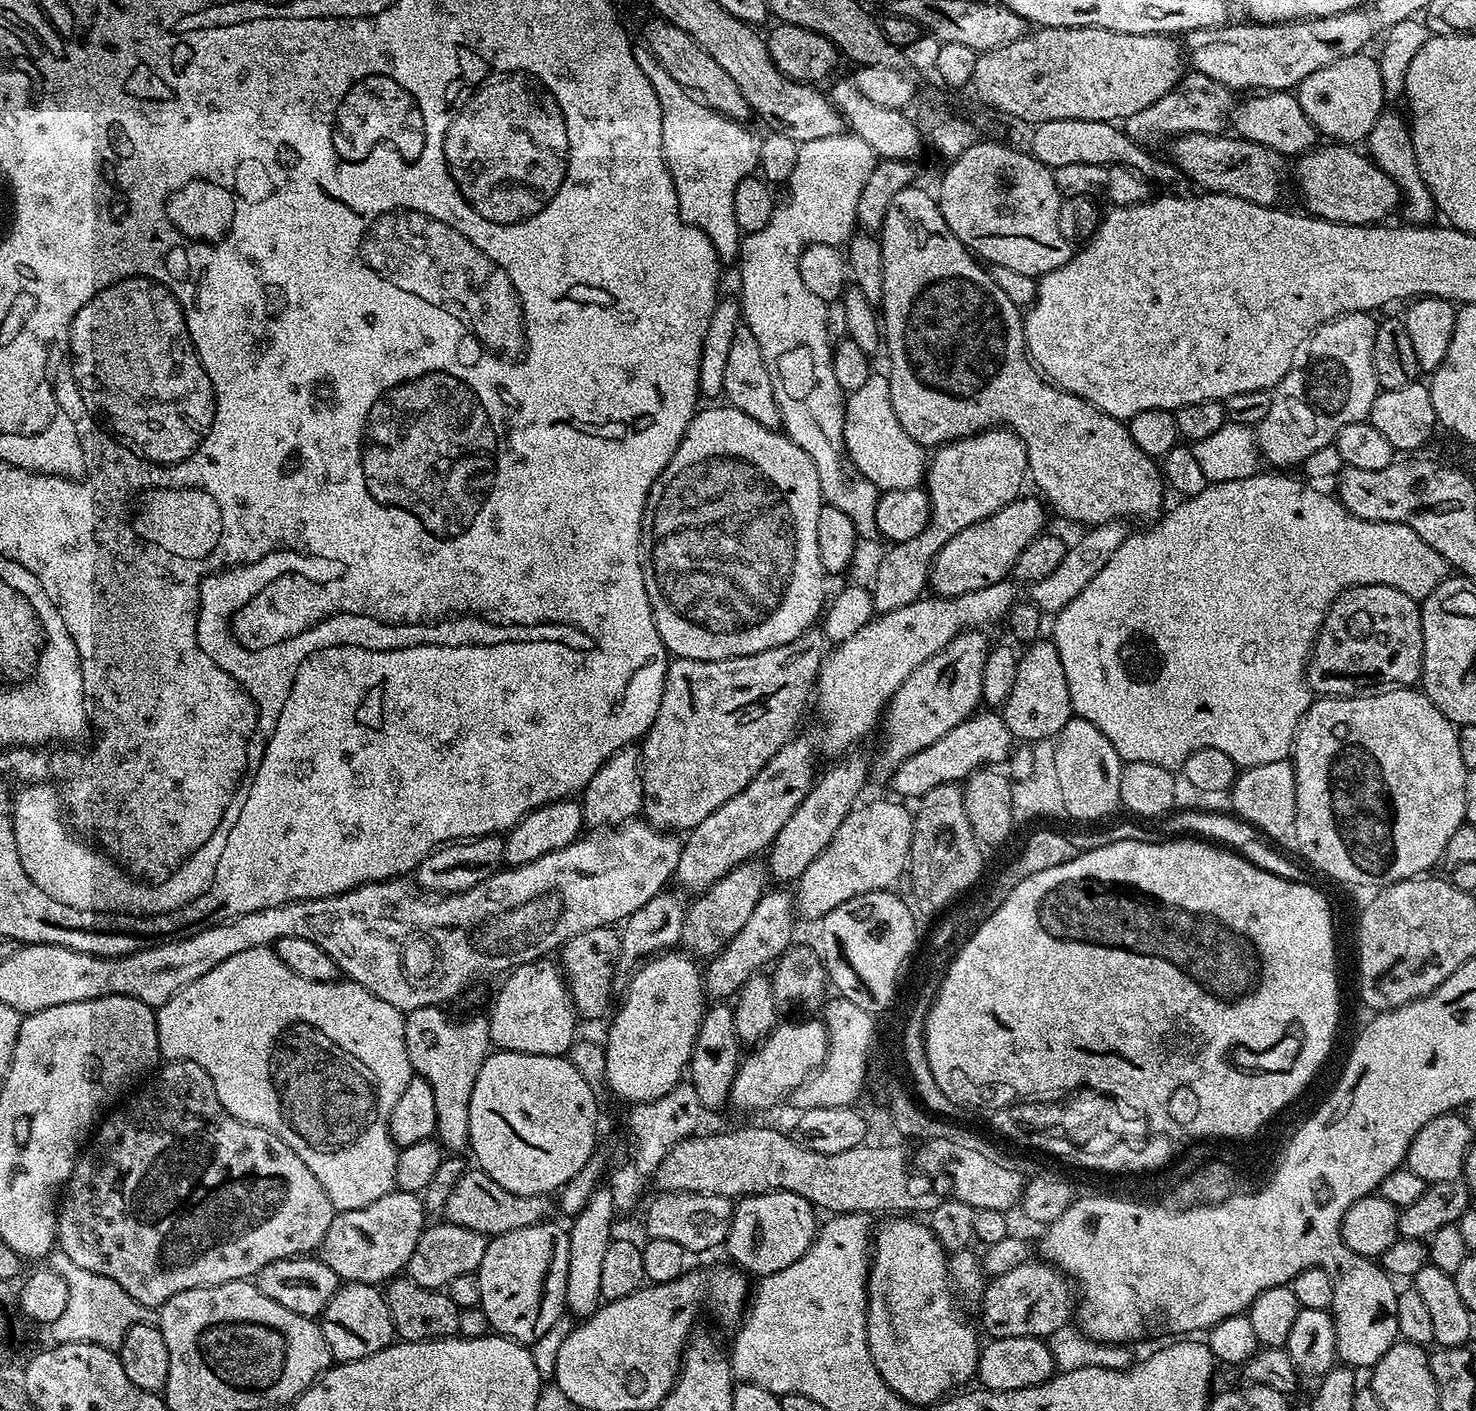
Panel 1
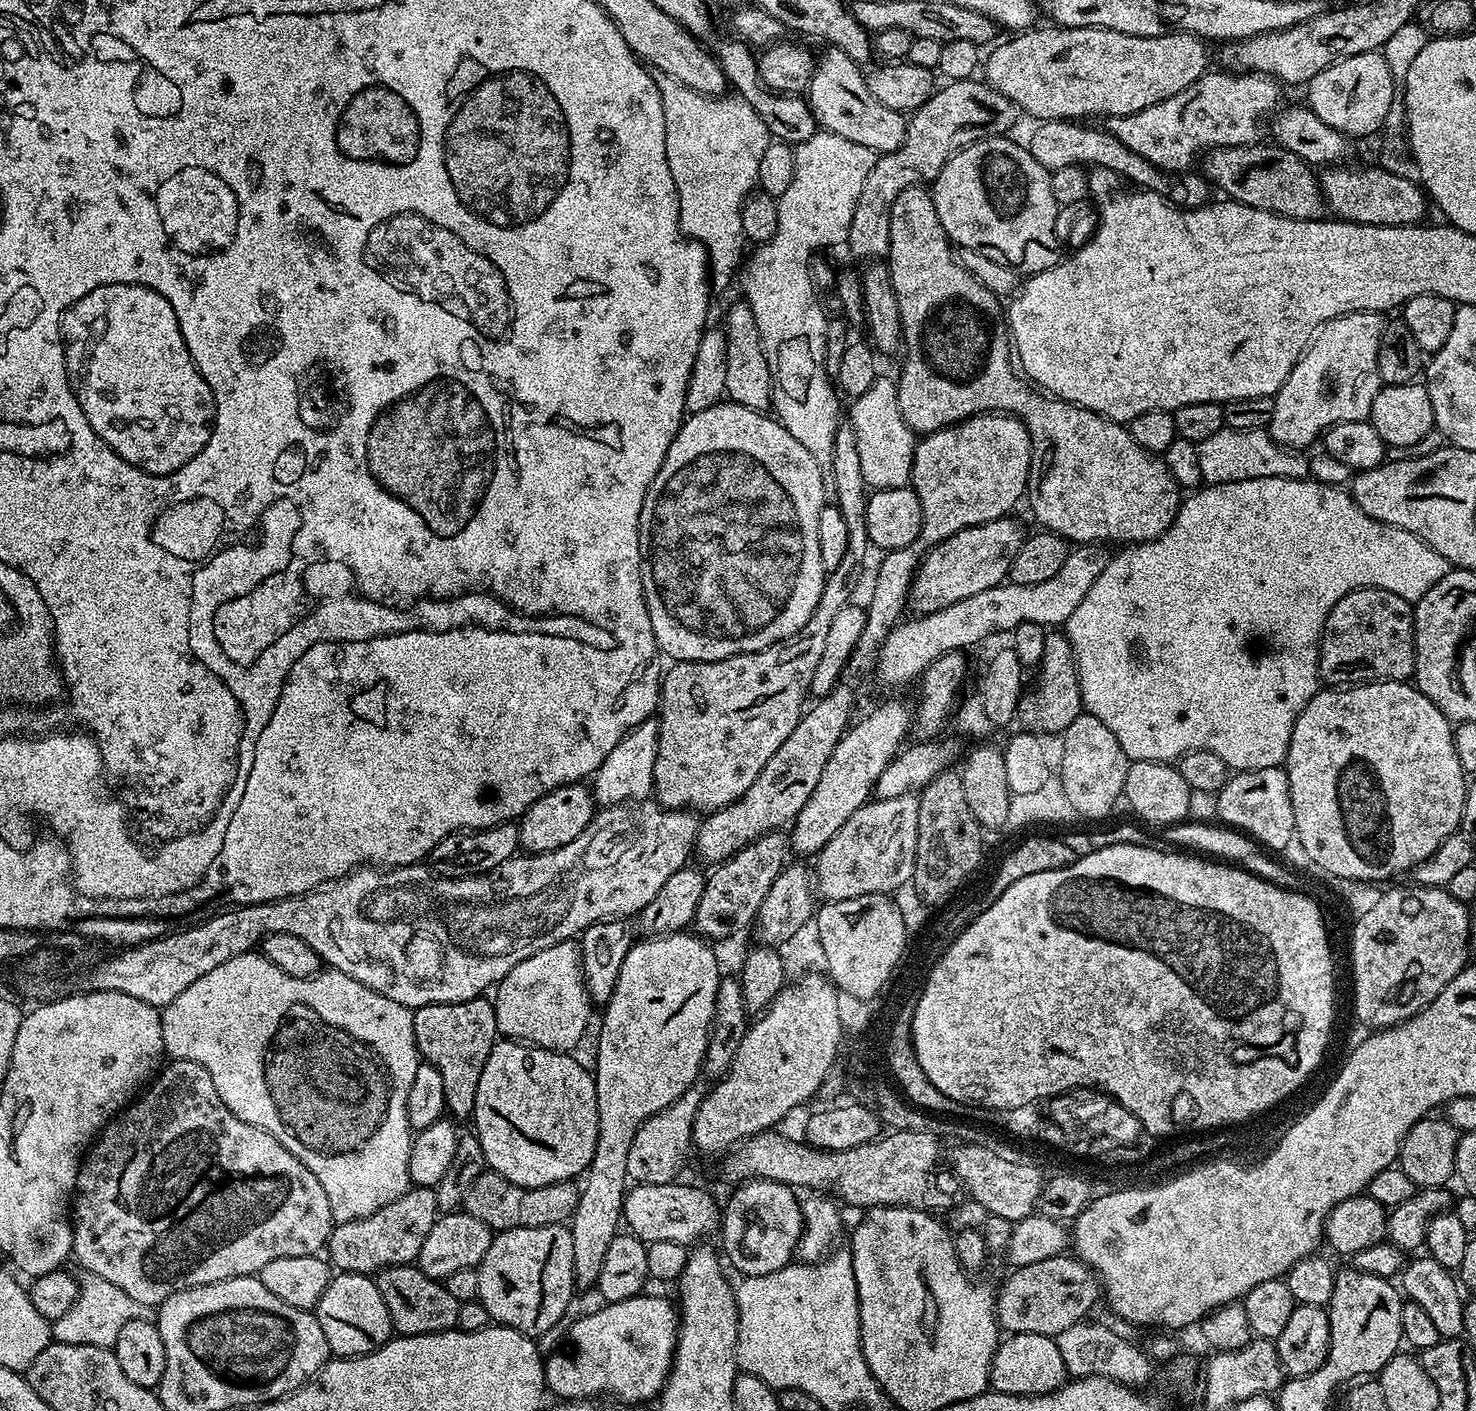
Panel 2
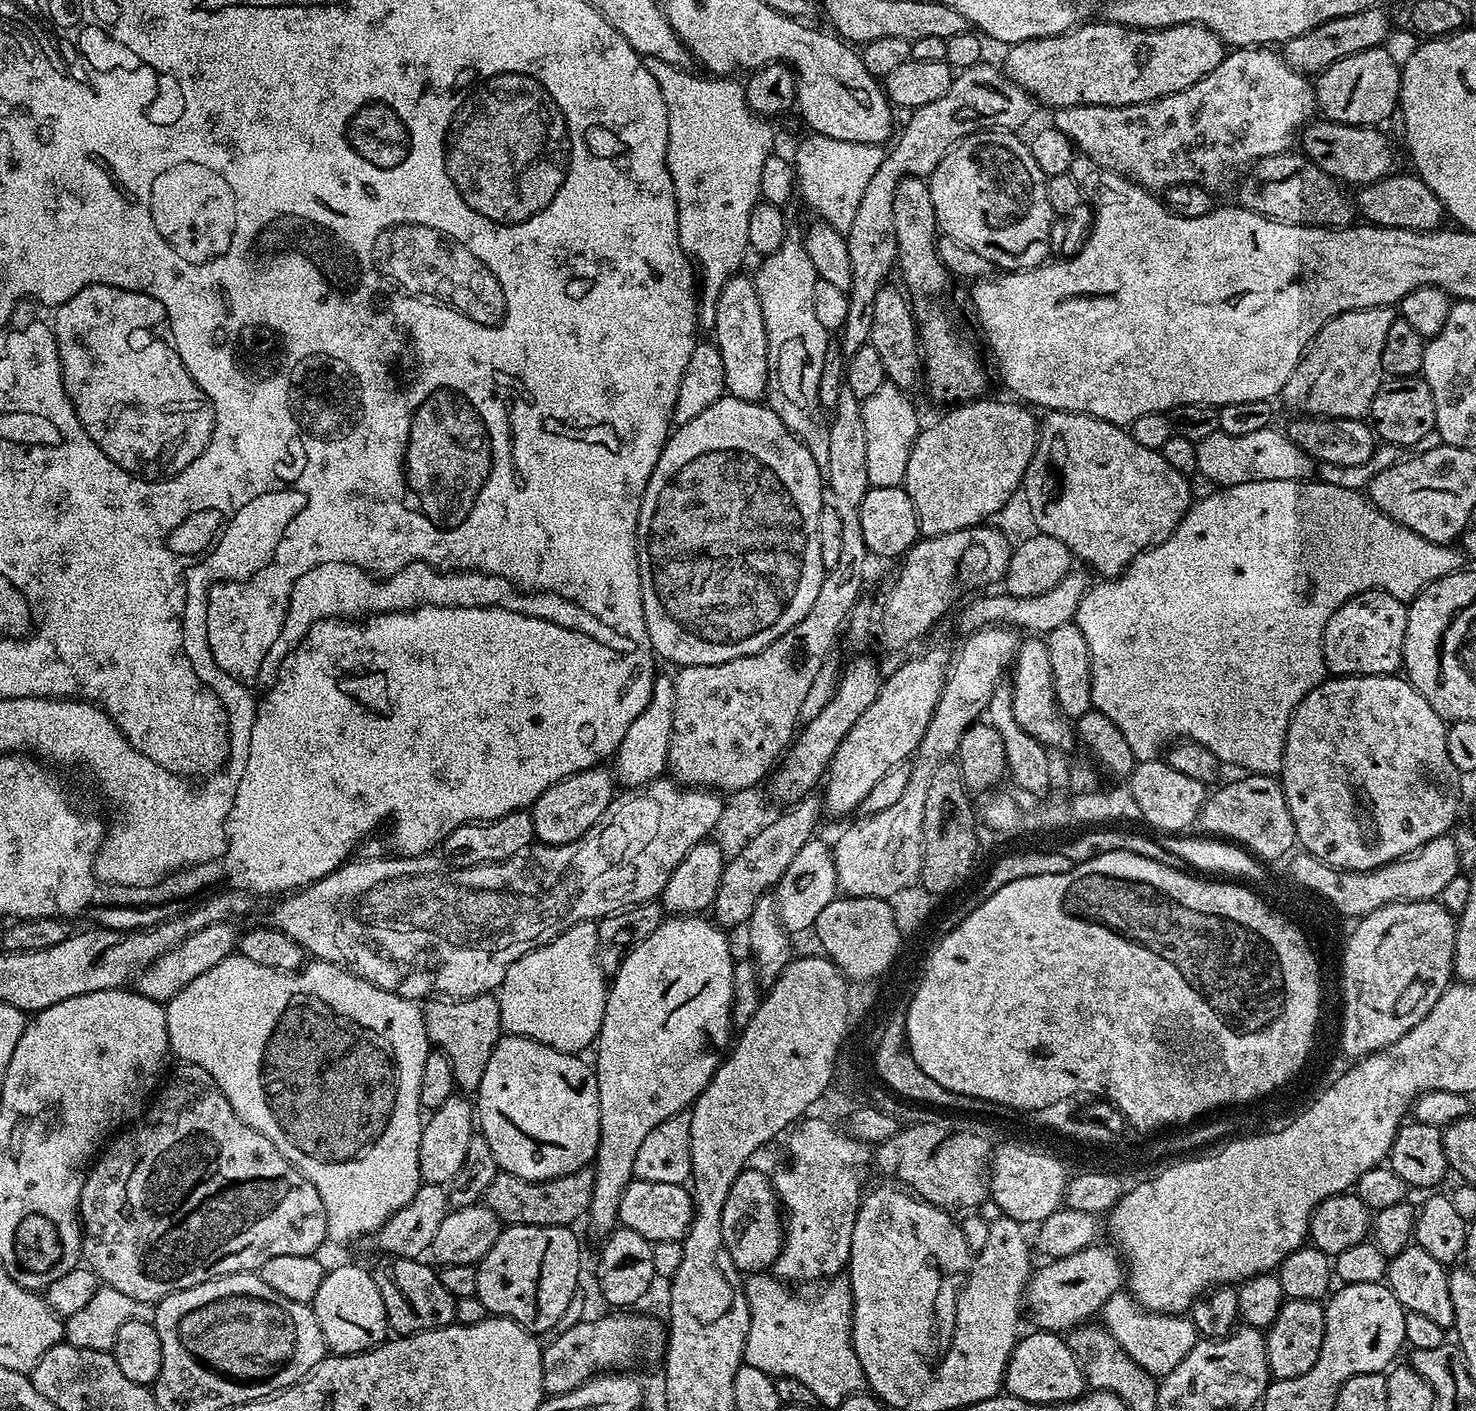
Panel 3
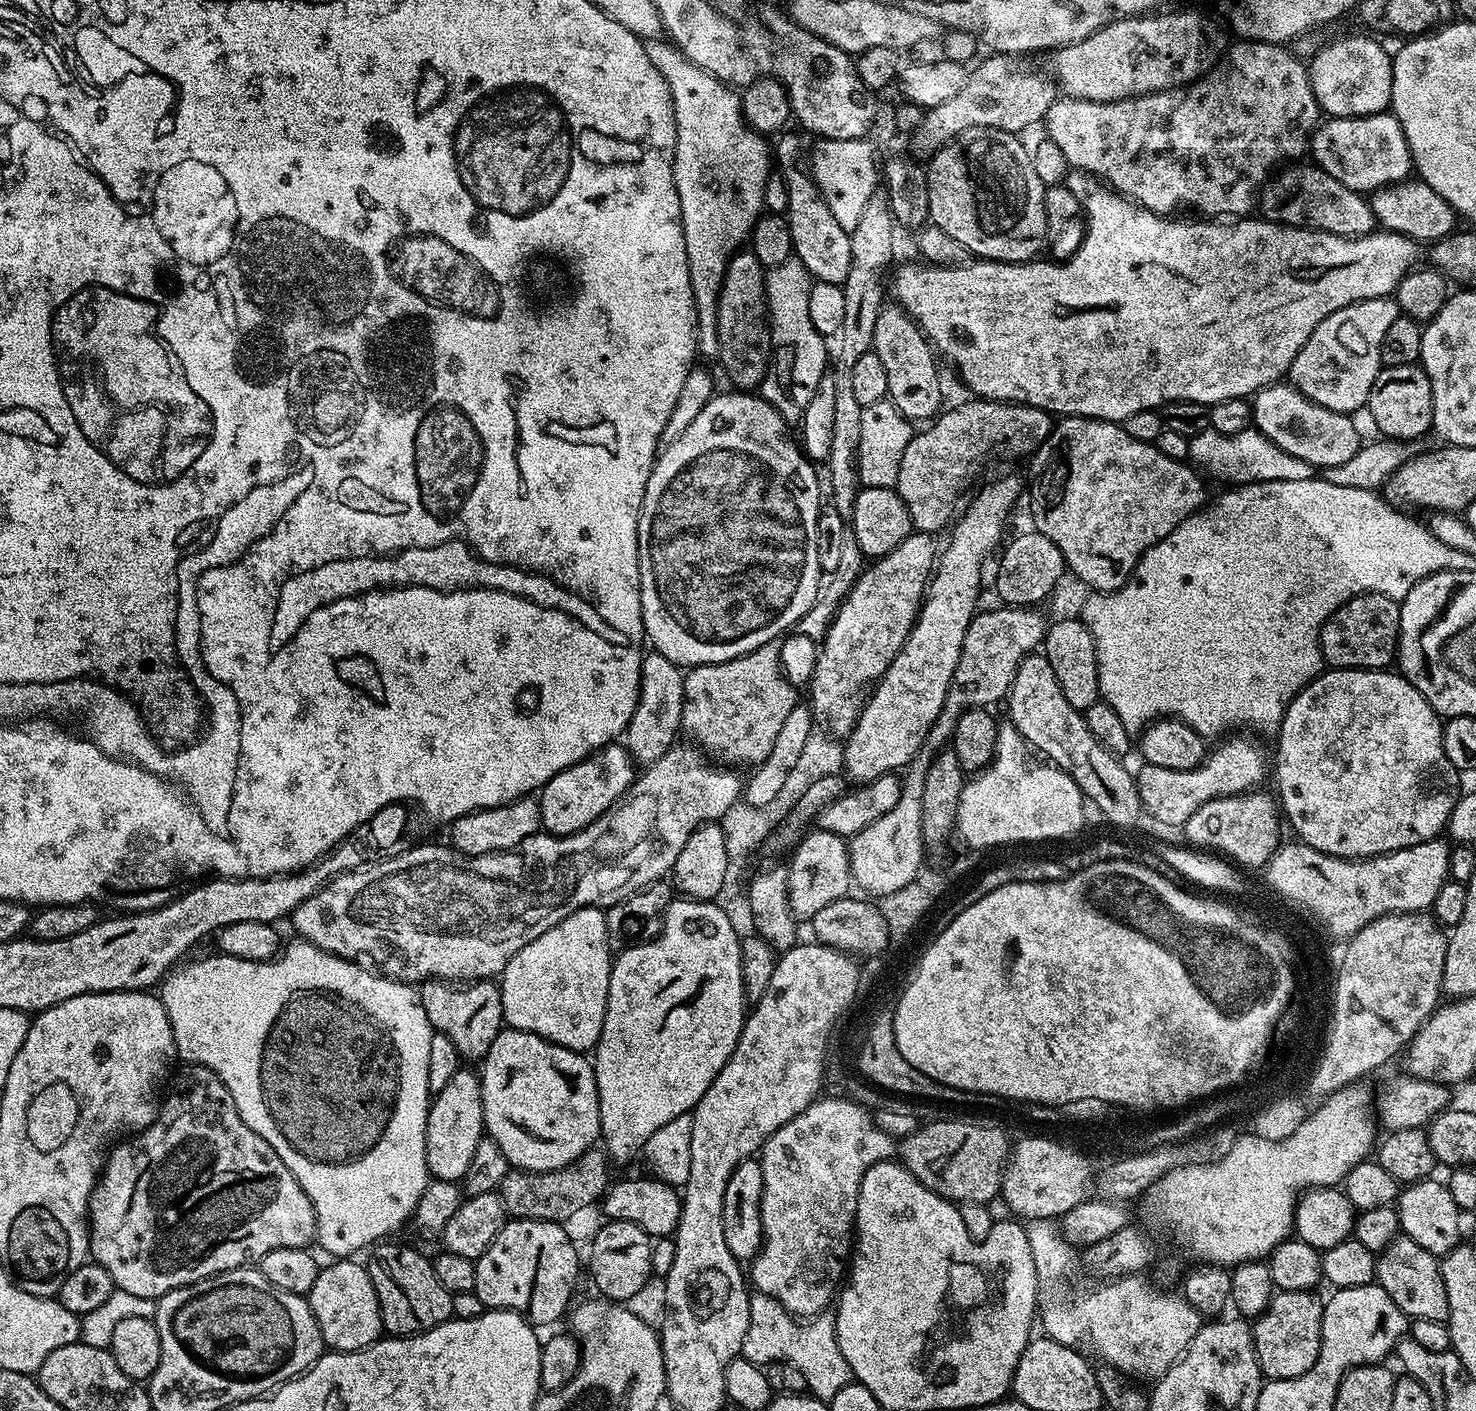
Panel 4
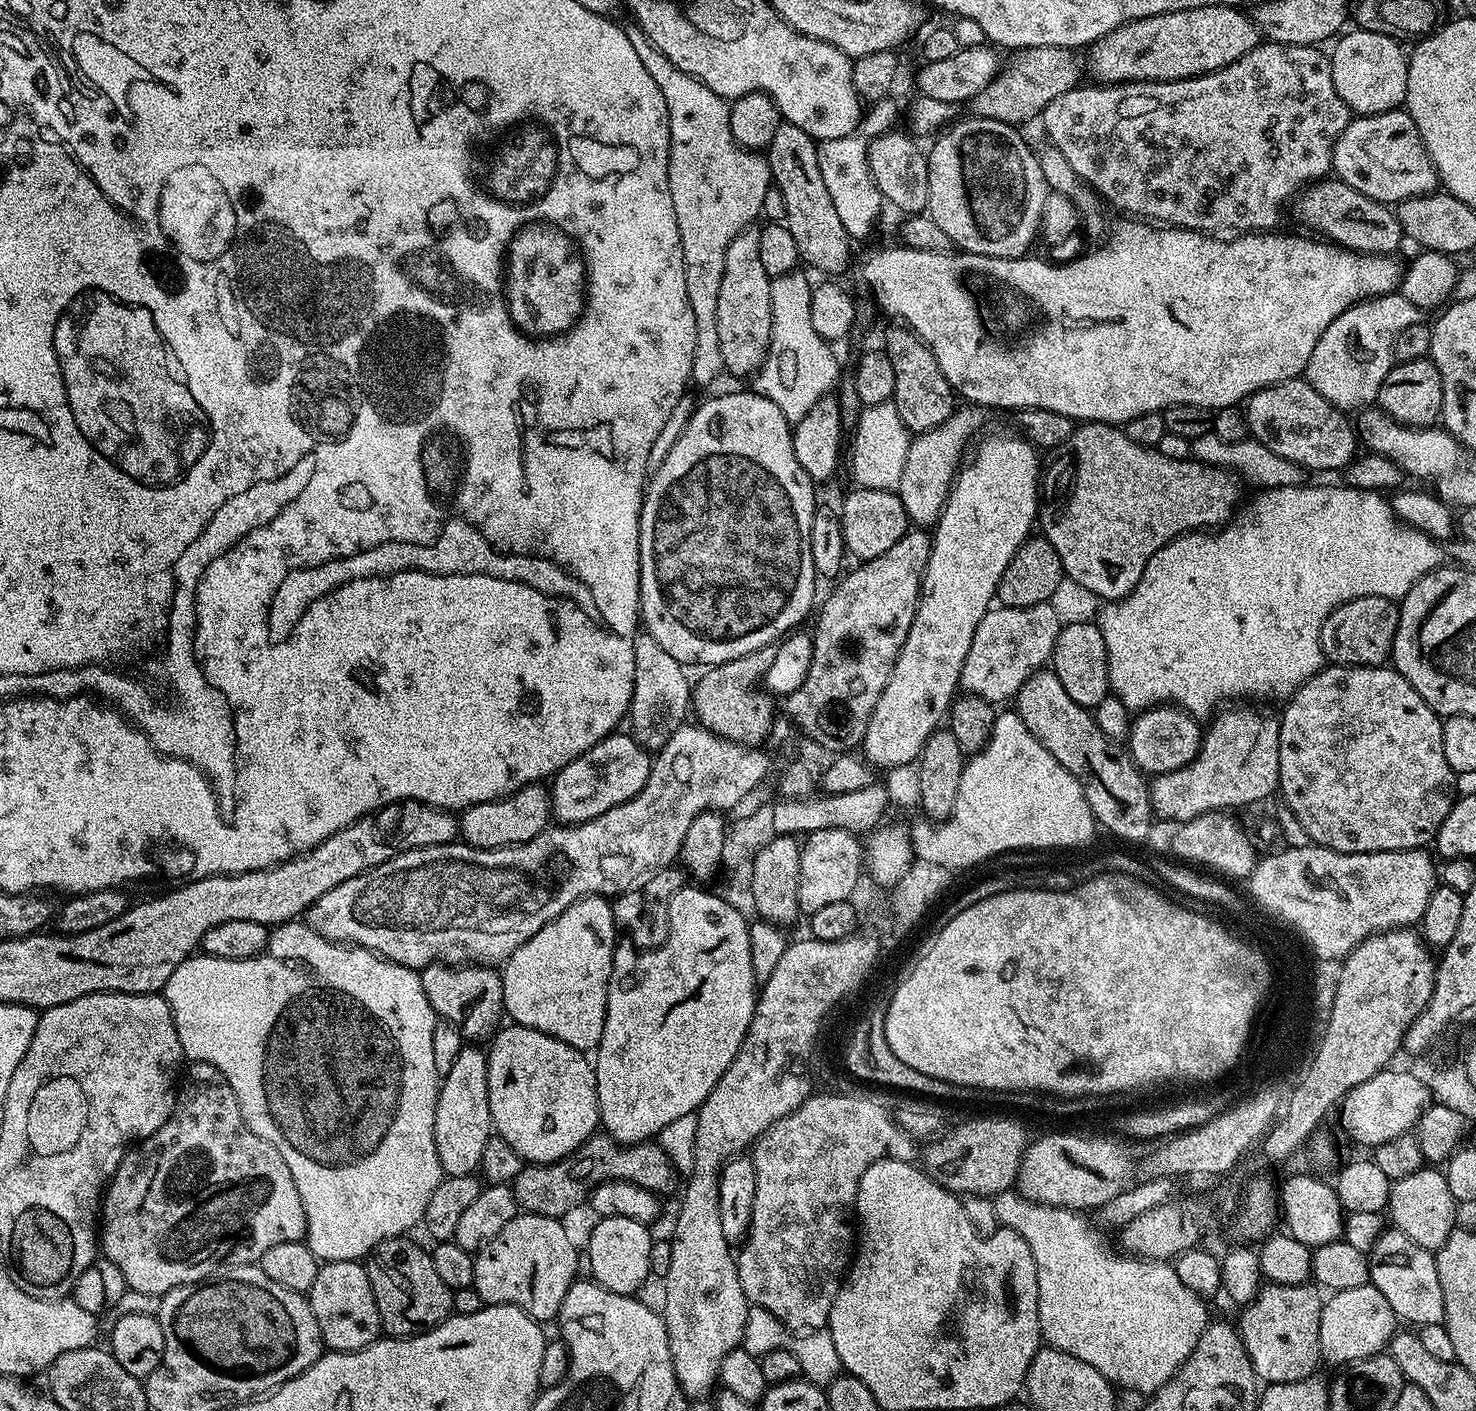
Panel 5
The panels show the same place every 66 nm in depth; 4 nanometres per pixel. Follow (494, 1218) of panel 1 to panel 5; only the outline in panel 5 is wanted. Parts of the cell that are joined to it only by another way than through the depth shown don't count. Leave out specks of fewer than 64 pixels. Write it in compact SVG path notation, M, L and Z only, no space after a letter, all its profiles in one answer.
M600 1130L564 1160L556 1160L552 1164L525 1163L524 1169L510 1187L516 1195L517 1205L524 1212L564 1218L567 1212L574 1211L583 1200L585 1203L598 1185L605 1184L608 1180L634 1182L651 1192L665 1194L675 1186L676 1178L678 1172L659 1143L622 1144Z

